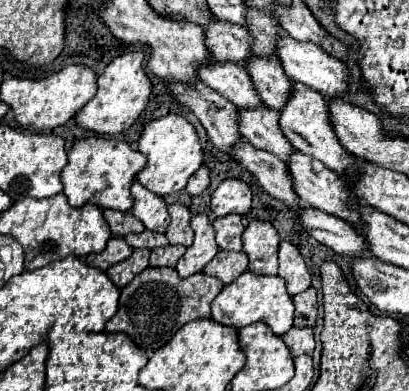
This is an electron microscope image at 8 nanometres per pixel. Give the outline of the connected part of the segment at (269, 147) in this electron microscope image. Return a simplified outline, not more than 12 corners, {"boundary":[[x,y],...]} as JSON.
{"boundary":[[239,110],[249,144],[287,162],[295,154],[277,110]]}

